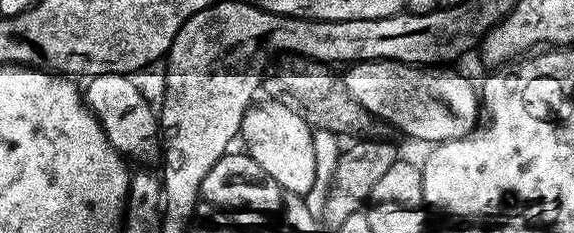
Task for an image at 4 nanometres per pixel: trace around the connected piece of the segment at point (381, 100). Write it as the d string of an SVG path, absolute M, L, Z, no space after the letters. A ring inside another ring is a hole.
M354 62L348 67L349 70L343 74L347 92L351 94L377 119L388 123L390 127L402 130L421 142L436 144L439 142L450 142L466 138L474 130L478 129L479 121L483 114L483 107L479 97L478 87L473 86L469 78L456 74L453 68L438 68L437 66L409 66L406 62Z

